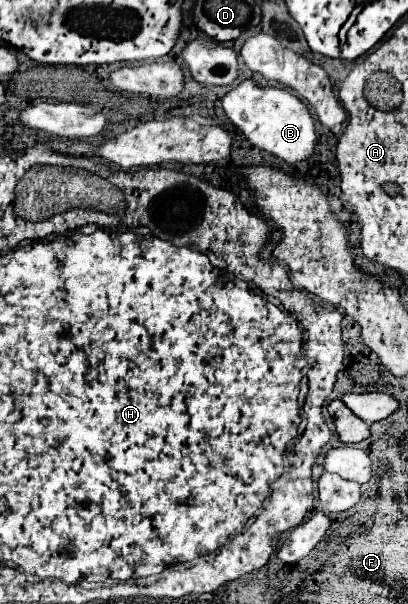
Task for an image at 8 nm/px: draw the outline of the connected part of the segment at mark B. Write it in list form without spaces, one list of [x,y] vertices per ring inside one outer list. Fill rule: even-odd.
[[[245,80],[223,98],[223,110],[253,146],[277,156],[287,166],[297,166],[299,162],[311,158],[315,148],[313,116],[289,90],[259,86],[255,80]]]

